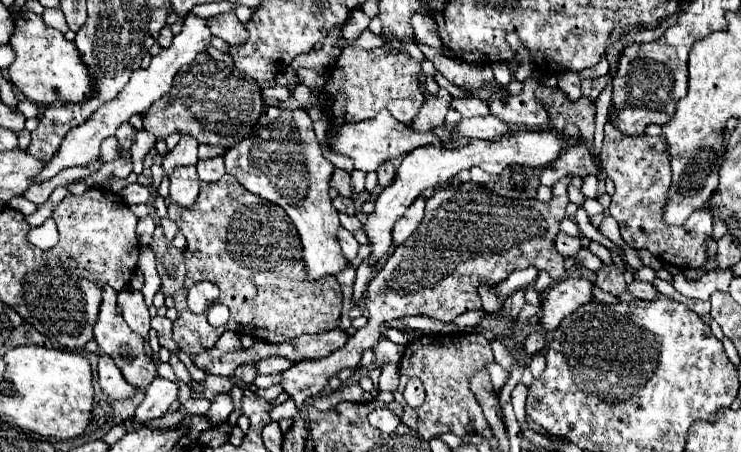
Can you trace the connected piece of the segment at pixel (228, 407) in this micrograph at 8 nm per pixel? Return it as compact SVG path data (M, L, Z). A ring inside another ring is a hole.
M225 392L211 400L211 406L209 406L209 412L205 414L205 418L209 420L211 428L217 428L227 422L231 412L233 412L233 398L229 396L229 392Z

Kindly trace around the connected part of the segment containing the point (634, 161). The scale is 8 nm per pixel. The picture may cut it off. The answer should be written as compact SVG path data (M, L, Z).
M605 124L601 164L605 174L615 184L615 194L611 198L609 212L617 220L621 238L627 242L627 246L645 248L655 258L673 264L681 270L701 268L707 262L705 238L713 232L709 208L695 212L681 228L665 226L665 222L661 220L661 208L665 204L665 194L671 182L669 154L665 154L665 146L665 136L625 138L613 124Z

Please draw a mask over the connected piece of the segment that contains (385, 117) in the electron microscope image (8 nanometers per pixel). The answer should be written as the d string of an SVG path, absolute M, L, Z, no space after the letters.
M387 110L379 112L373 120L347 122L343 126L331 126L327 130L327 146L337 154L349 156L355 170L363 170L363 172L375 172L381 162L399 160L403 154L427 144L439 144L437 136L431 132L411 130L407 124L401 124L399 120L395 120Z

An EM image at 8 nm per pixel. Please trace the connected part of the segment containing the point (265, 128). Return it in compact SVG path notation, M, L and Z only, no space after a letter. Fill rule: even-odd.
M265 108L255 126L255 136L249 136L229 148L227 172L243 184L245 190L281 206L297 226L303 242L305 268L309 278L317 280L327 274L337 274L347 266L347 258L337 242L339 214L329 198L329 180L333 164L325 160L321 144L315 138L313 122L305 110Z

